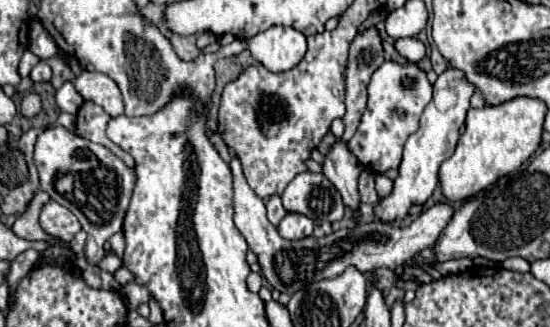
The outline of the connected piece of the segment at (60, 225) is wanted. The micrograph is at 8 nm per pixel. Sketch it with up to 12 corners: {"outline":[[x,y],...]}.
{"outline":[[46,203],[40,225],[46,233],[74,237],[82,225],[58,203]]}

